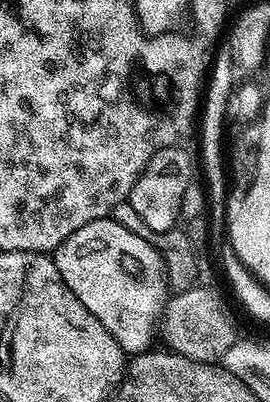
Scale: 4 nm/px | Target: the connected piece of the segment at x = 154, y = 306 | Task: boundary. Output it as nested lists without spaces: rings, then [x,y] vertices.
[[[108,215],[73,231],[53,250],[53,260],[69,291],[97,315],[101,327],[117,339],[124,354],[145,353],[152,348],[151,336],[156,336],[157,318],[169,296],[169,286],[161,255],[141,235],[121,227]]]

